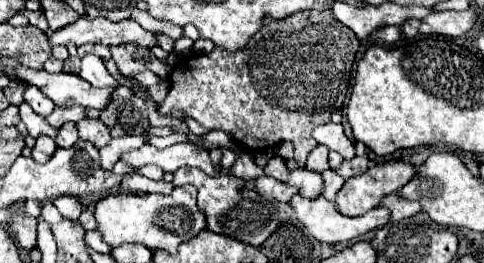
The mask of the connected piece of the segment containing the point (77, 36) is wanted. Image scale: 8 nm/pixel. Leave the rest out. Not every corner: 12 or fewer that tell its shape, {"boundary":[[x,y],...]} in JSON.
{"boundary":[[80,17],[54,31],[50,45],[156,45],[136,21]]}

